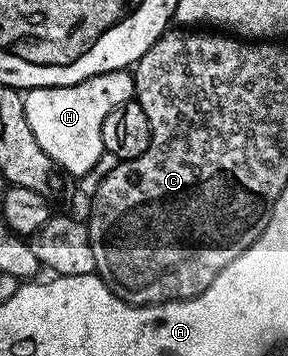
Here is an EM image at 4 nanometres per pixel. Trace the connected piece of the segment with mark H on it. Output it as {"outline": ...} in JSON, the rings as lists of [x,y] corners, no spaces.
{"outline":[[[128,69],[96,73],[76,85],[55,85],[49,89],[29,89],[23,94],[26,123],[38,139],[38,147],[65,174],[88,173],[105,156],[102,123],[114,107],[133,100],[136,78]]]}

